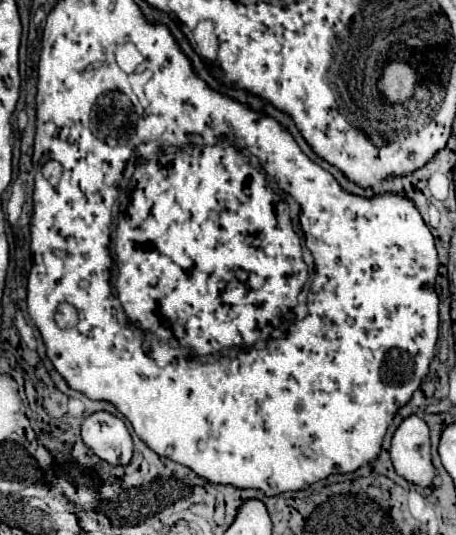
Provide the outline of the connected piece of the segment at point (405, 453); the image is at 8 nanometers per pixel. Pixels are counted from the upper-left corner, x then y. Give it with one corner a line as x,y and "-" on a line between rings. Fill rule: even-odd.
411,415
405,419
391,441
391,461
395,471
413,485
433,489
437,481
437,469
431,461
429,429
423,419

